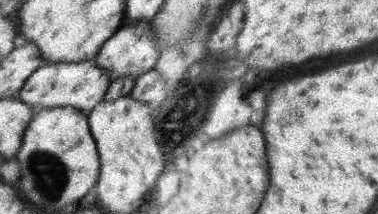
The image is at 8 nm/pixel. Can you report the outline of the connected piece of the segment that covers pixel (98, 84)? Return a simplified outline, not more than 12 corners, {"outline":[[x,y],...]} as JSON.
{"outline":[[92,59],[46,62],[16,97],[36,111],[91,110],[110,73]]}

